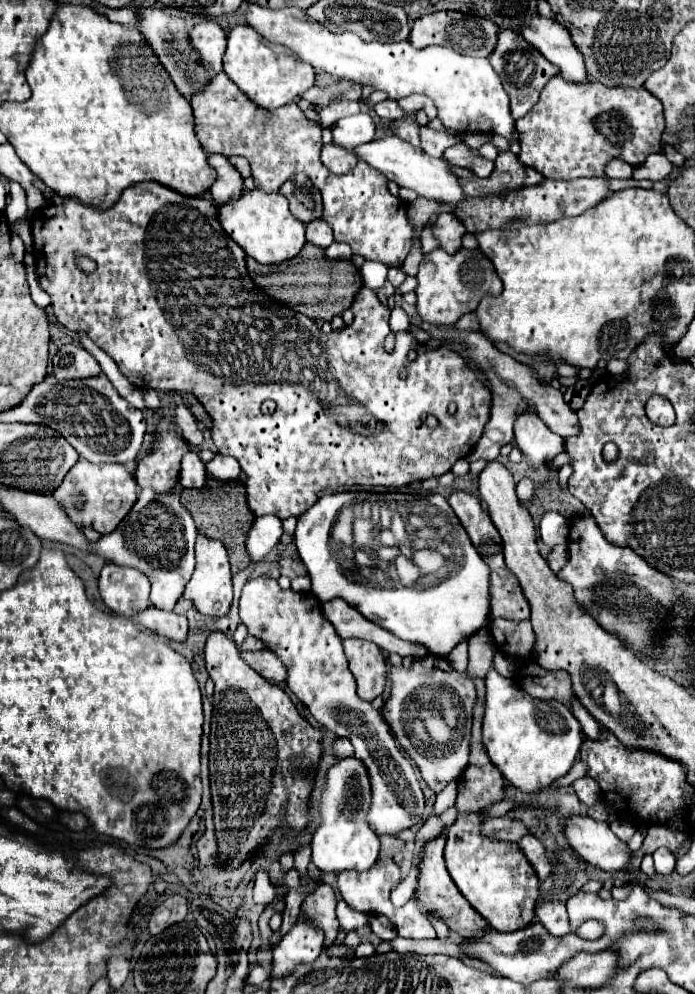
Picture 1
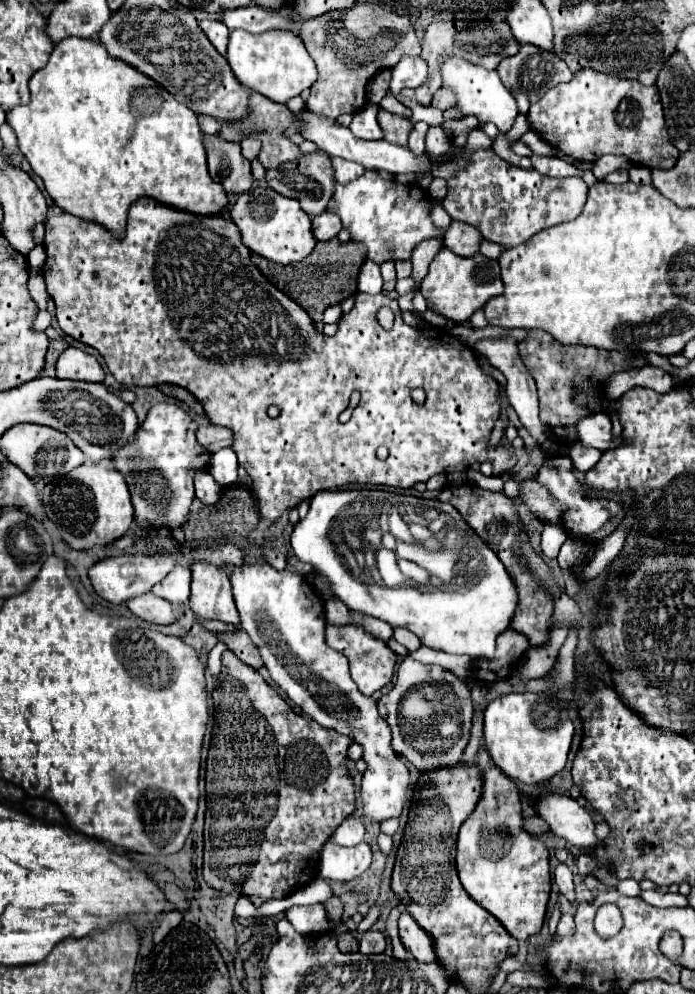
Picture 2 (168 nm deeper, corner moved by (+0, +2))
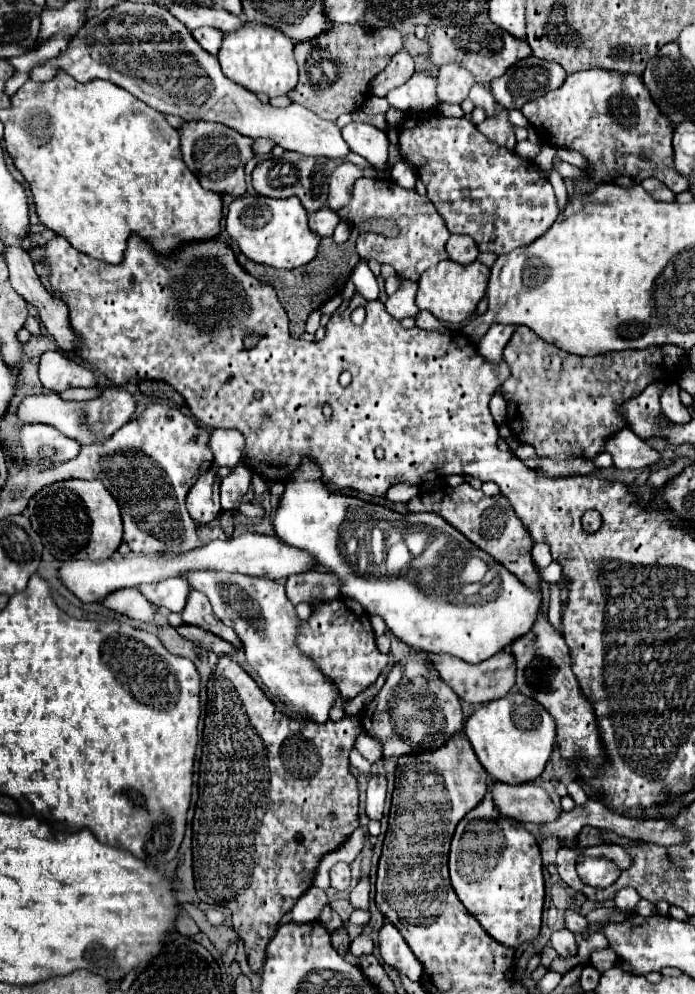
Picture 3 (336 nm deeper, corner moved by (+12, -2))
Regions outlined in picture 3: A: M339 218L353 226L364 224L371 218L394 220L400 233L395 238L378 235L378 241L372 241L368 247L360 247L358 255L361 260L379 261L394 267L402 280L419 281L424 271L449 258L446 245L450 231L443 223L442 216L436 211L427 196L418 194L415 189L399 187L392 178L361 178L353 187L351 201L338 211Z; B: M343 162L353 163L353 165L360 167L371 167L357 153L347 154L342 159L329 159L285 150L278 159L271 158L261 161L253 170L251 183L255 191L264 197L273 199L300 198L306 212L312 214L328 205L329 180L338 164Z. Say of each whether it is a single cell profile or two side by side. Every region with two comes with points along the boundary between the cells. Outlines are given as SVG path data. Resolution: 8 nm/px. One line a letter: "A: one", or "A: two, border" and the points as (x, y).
A: one
B: one

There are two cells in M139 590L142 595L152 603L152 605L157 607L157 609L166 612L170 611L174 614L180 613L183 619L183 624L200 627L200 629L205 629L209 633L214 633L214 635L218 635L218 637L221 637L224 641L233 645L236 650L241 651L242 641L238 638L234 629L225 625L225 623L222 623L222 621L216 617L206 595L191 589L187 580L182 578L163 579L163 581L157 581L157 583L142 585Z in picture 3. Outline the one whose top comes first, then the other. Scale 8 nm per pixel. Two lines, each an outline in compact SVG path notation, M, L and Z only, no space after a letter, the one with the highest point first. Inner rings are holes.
M168 578L157 583L142 585L139 590L157 609L182 614L193 589L185 579Z
M195 590L190 592L181 617L183 624L200 627L200 629L205 629L209 633L214 633L214 635L218 635L218 637L233 645L236 650L241 651L241 639L238 638L232 627L225 625L216 617L208 598L203 593Z

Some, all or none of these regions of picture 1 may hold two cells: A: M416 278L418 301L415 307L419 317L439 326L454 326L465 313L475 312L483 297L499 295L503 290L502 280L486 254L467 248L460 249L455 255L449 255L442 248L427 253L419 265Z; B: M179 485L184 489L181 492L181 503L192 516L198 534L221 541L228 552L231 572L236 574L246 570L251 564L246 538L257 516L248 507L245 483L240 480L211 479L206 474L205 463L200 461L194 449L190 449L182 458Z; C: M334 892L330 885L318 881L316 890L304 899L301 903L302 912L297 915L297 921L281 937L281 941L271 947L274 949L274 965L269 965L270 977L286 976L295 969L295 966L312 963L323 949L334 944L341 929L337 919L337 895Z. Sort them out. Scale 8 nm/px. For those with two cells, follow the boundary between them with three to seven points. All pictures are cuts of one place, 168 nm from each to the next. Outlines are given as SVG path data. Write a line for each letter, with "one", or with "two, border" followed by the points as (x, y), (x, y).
A: one
B: two, border (208, 477), (201, 489), (188, 487), (184, 489)
C: two, border (302, 913), (323, 930), (324, 948)

